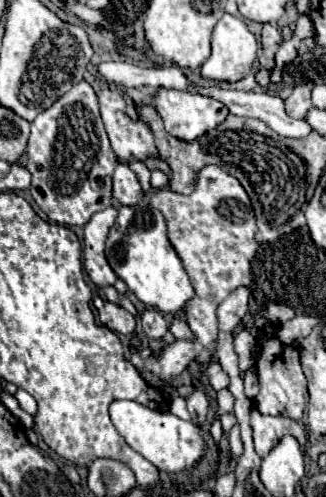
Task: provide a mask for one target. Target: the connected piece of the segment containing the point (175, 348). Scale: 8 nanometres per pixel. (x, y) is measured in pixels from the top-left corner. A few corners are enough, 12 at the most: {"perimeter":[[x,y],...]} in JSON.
{"perimeter":[[217,165],[191,195],[151,205],[195,287],[197,341],[145,359],[163,381],[217,341],[215,311],[251,285],[257,225],[245,189]]}

